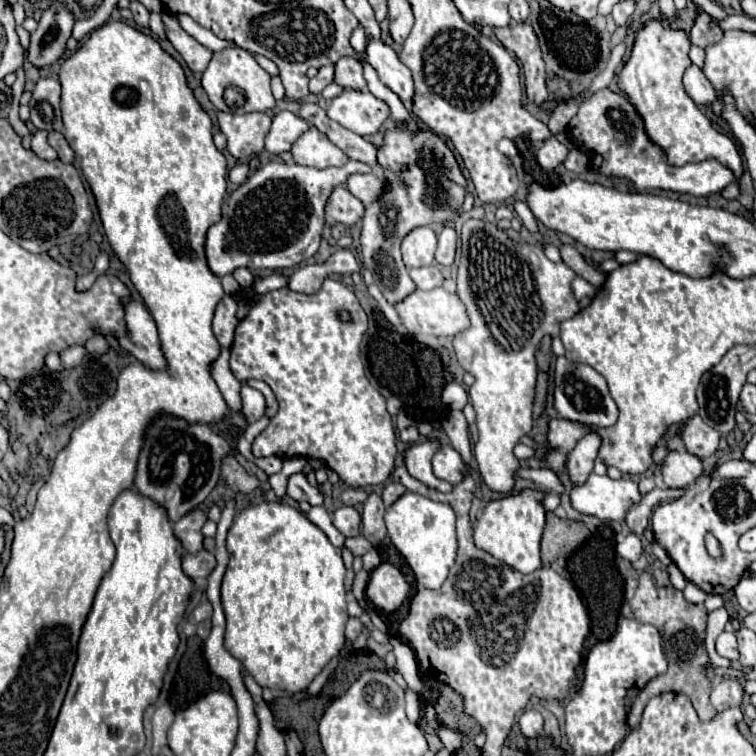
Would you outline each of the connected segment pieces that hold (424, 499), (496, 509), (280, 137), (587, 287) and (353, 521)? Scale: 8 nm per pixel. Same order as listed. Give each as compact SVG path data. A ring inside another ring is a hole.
M404 492L390 508L386 508L384 520L392 544L410 564L418 586L432 590L440 588L456 558L456 516L452 506L446 502L430 500L428 496L416 492Z
M524 488L516 494L488 500L482 510L482 516L478 516L476 526L474 526L476 546L490 552L492 556L506 562L508 566L520 570L522 574L528 574L540 568L542 562L540 562L538 542L542 536L544 516L546 516L542 500L544 500L544 492L534 490L534 488Z
M288 110L278 112L272 118L272 128L266 136L264 148L272 154L286 152L296 142L296 138L300 134L304 134L308 128L310 128L310 124L306 120L302 120L300 116L296 116L294 112L288 112Z
M576 276L576 278L572 280L572 292L574 292L574 298L580 300L582 296L590 296L590 298L592 298L592 296L596 294L596 288L594 288L592 284L588 284L588 282L584 282L582 278Z
M340 506L332 514L332 524L344 534L344 536L358 536L360 534L360 514L352 506Z

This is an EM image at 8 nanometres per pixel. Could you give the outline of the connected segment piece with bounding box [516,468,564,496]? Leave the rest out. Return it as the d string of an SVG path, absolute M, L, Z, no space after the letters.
M518 468L516 476L524 478L524 480L532 480L536 486L540 486L544 490L548 488L550 492L554 492L558 496L562 496L562 492L564 492L562 480L552 470L546 470L546 468Z

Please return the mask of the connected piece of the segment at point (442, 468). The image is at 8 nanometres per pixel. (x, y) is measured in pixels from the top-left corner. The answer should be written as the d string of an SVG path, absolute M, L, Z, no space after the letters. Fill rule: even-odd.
M442 446L432 460L434 474L440 480L446 480L450 484L458 484L464 480L464 476L470 472L470 466L464 464L462 456L452 446Z

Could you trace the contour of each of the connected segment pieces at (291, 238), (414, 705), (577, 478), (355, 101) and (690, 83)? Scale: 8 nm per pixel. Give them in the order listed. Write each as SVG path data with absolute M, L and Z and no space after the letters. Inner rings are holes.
M270 162L258 168L238 190L234 190L226 198L222 206L222 220L212 224L206 232L204 250L210 272L214 276L224 276L232 274L238 266L244 266L248 270L284 270L314 256L320 246L320 234L324 228L324 212L328 198L336 186L346 186L350 174L354 174L354 170L350 170L348 166L316 170L300 164Z
M406 688L406 714L414 724L418 724L418 696L412 688Z
M594 432L578 440L576 448L568 456L568 476L570 476L572 486L582 486L588 474L592 474L598 448L600 448L600 436Z
M344 90L340 96L330 100L328 116L360 136L370 136L384 126L390 108L368 90Z
M694 64L684 74L684 88L690 94L690 98L700 106L712 106L712 102L718 98L714 86L710 84L710 80Z

